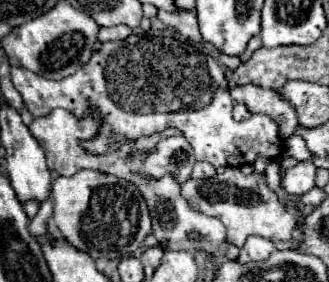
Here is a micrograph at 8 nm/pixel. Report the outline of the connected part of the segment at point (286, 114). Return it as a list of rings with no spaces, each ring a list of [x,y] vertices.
[[[236,85],[230,89],[234,101],[244,103],[252,113],[264,113],[278,121],[280,135],[288,139],[298,127],[298,115],[294,105],[274,89],[264,89],[258,85]]]

